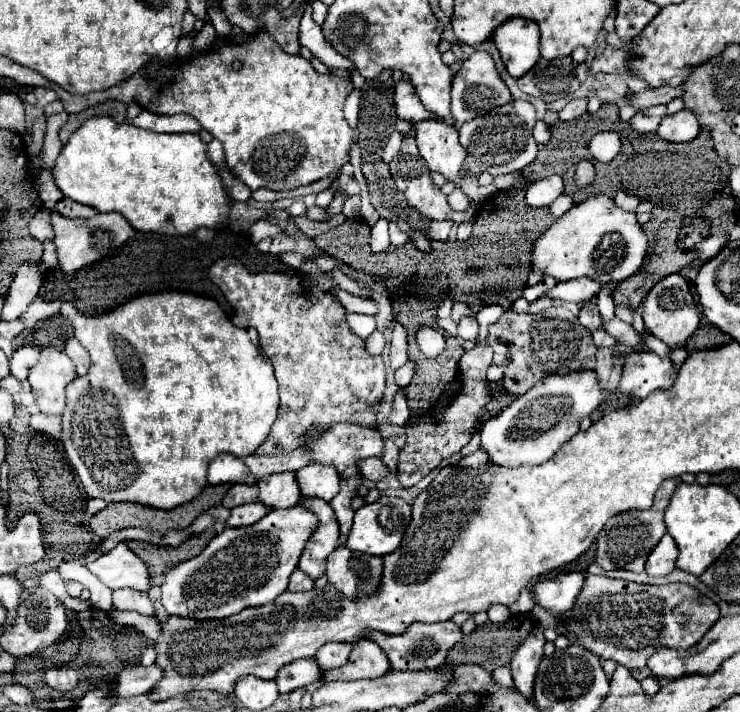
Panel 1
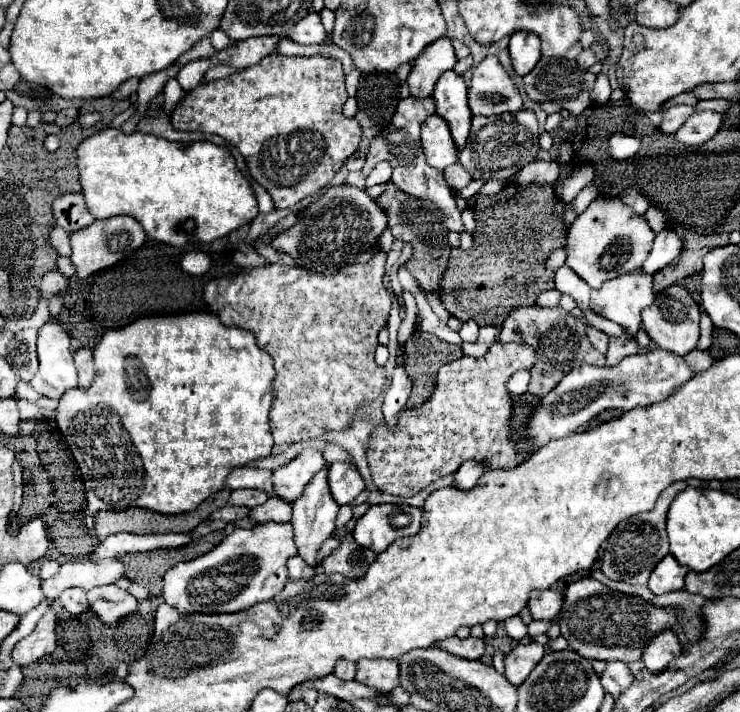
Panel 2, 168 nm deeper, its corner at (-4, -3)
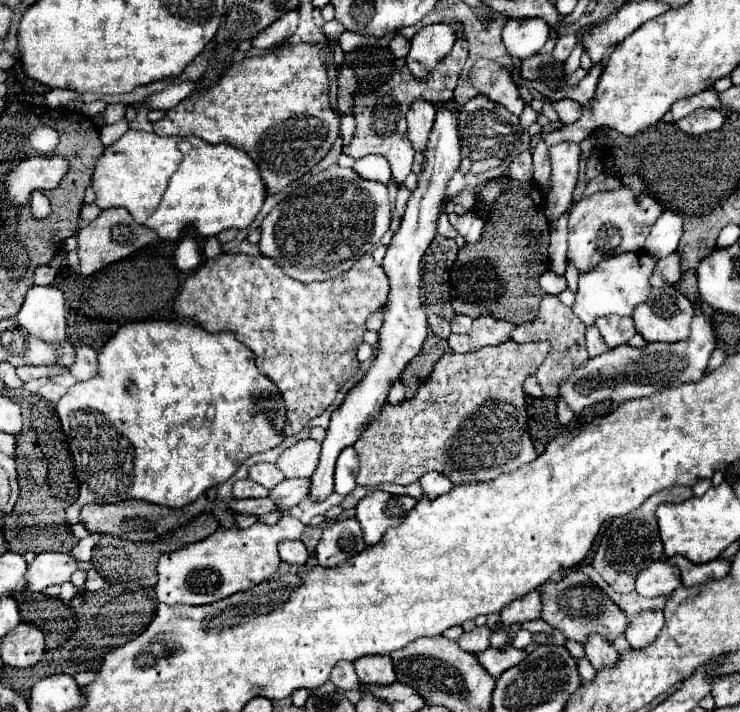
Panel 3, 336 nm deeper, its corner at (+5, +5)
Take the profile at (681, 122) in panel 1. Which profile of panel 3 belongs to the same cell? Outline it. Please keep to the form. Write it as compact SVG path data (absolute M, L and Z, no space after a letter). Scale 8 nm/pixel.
M698 110L692 112L690 116L678 120L678 128L684 130L686 134L704 134L704 132L712 132L712 130L720 130L724 122L724 114L718 110Z

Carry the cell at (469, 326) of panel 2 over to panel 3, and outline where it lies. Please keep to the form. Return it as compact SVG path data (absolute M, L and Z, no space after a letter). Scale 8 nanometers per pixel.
M458 314L458 316L450 322L454 334L466 334L466 332L470 330L470 324L472 324L472 318L470 318L470 316L462 316L462 314Z

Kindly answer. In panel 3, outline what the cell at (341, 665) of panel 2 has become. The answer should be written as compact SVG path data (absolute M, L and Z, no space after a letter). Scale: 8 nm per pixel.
M340 660L334 670L332 670L332 676L330 680L340 688L340 690L354 690L358 688L358 676L356 676L356 670L354 670L354 664L352 662L346 662L346 660Z

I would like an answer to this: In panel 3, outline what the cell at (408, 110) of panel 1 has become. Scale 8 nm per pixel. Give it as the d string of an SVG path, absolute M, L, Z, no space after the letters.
M448 24L424 26L410 40L406 66L418 78L428 76L430 70L452 50L454 40L456 40L456 34Z

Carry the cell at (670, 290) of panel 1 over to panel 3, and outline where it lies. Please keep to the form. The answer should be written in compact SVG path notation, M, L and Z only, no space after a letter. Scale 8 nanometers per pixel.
M666 286L654 288L648 300L634 310L632 318L646 342L670 344L690 334L694 308L674 286Z

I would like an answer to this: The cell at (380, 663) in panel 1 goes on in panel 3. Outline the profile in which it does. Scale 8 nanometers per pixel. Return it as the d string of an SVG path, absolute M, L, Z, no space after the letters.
M364 656L362 660L354 662L354 668L362 684L390 686L396 682L396 674L394 674L390 656Z

